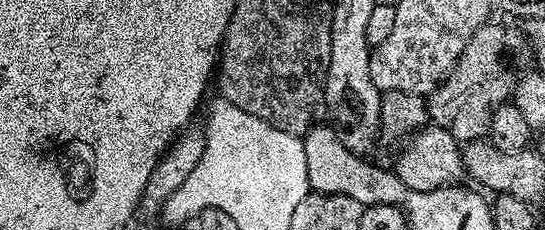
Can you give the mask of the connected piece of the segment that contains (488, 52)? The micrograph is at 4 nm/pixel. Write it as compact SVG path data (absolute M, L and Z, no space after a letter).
M490 22L486 30L478 32L452 82L448 82L446 88L434 96L431 106L427 108L433 125L444 128L460 144L479 141L489 133L493 110L509 101L516 84L500 62L500 56L513 48L515 40L513 28L497 22Z

